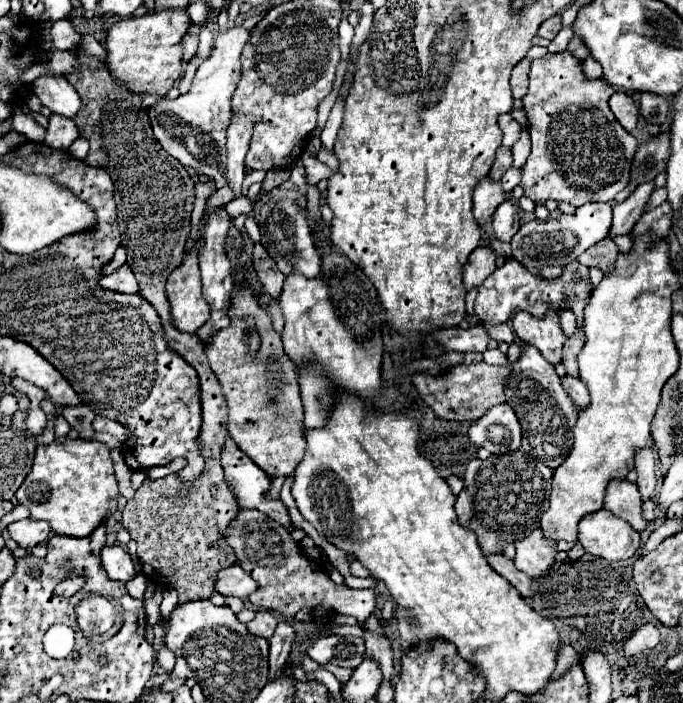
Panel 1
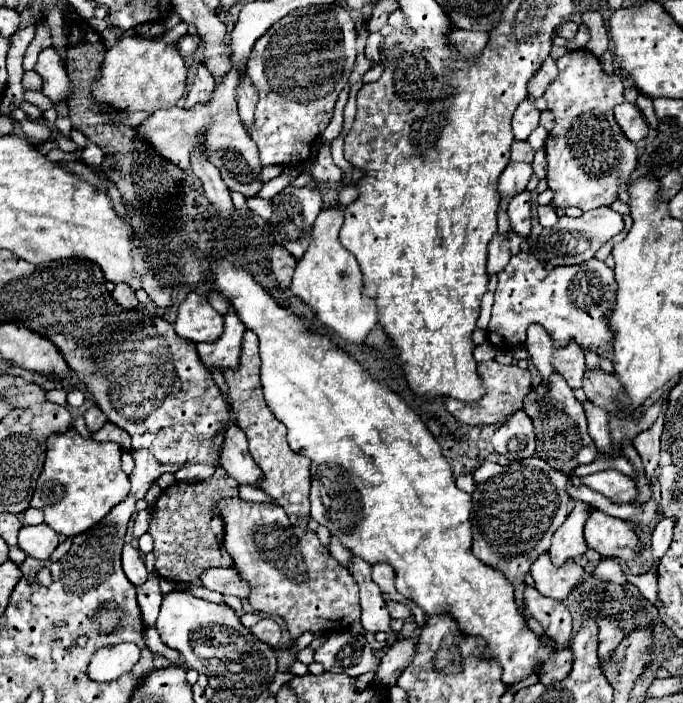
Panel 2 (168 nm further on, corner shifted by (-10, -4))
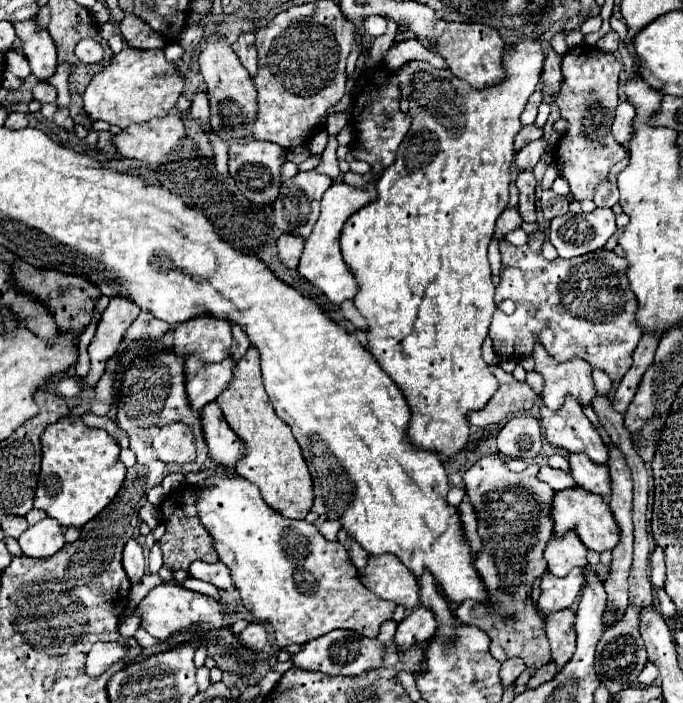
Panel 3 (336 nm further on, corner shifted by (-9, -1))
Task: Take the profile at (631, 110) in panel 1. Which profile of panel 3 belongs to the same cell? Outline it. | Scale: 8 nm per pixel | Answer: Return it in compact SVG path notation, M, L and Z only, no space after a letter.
M621 101L617 105L617 111L615 111L615 119L613 119L613 137L625 145L629 139L631 139L631 121L635 117L635 107L631 107L631 103L627 101Z

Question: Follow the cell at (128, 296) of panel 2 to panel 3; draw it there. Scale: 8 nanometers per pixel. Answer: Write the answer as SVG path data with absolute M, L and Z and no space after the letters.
M111 299L89 345L91 369L87 377L83 377L83 385L87 389L93 389L97 385L97 381L105 373L105 363L115 355L123 333L137 319L137 315L139 307L135 307L135 303L131 303L129 299Z

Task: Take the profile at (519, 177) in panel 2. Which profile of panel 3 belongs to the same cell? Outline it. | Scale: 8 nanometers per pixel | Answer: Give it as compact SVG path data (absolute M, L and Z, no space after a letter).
M541 137L541 139L537 139L537 141L531 141L529 145L525 145L525 147L517 153L517 157L515 157L515 167L517 167L517 171L533 169L535 163L537 163L537 161L541 159L541 155L545 153L545 149L547 149L547 139L545 139L545 137Z

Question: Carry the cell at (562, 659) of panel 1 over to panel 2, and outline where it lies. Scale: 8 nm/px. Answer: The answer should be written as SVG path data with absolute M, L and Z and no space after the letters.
M562 648L558 650L540 670L540 682L544 686L554 684L556 680L564 680L572 670L572 650L570 648Z

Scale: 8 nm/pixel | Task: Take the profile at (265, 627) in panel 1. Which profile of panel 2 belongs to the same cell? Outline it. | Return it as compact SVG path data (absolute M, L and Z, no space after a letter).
M262 618L258 624L252 626L252 634L256 638L260 638L262 642L270 644L270 646L278 646L280 636L282 636L282 628L278 622L274 622L272 618Z

